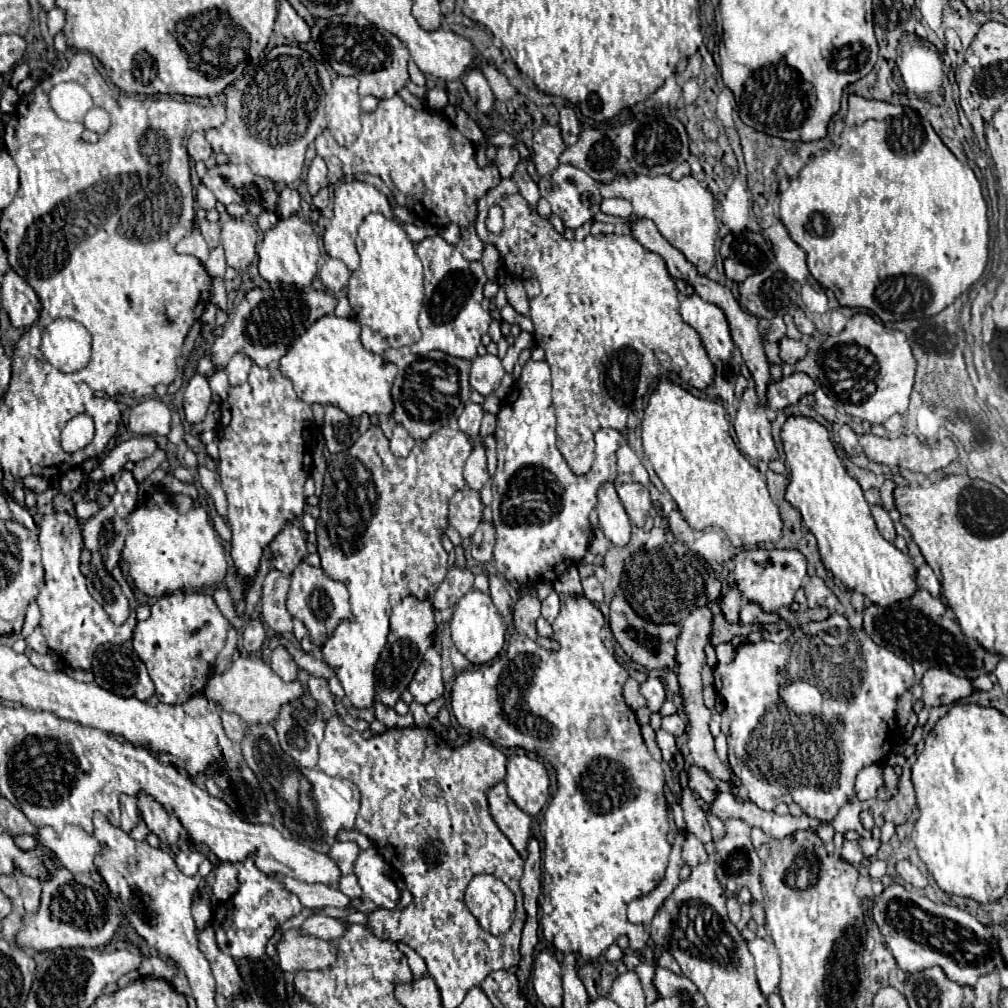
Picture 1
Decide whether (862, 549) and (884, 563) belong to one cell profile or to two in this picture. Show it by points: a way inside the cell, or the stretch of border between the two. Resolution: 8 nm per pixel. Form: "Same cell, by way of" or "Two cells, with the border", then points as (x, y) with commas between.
Same cell, by way of (872, 558)

